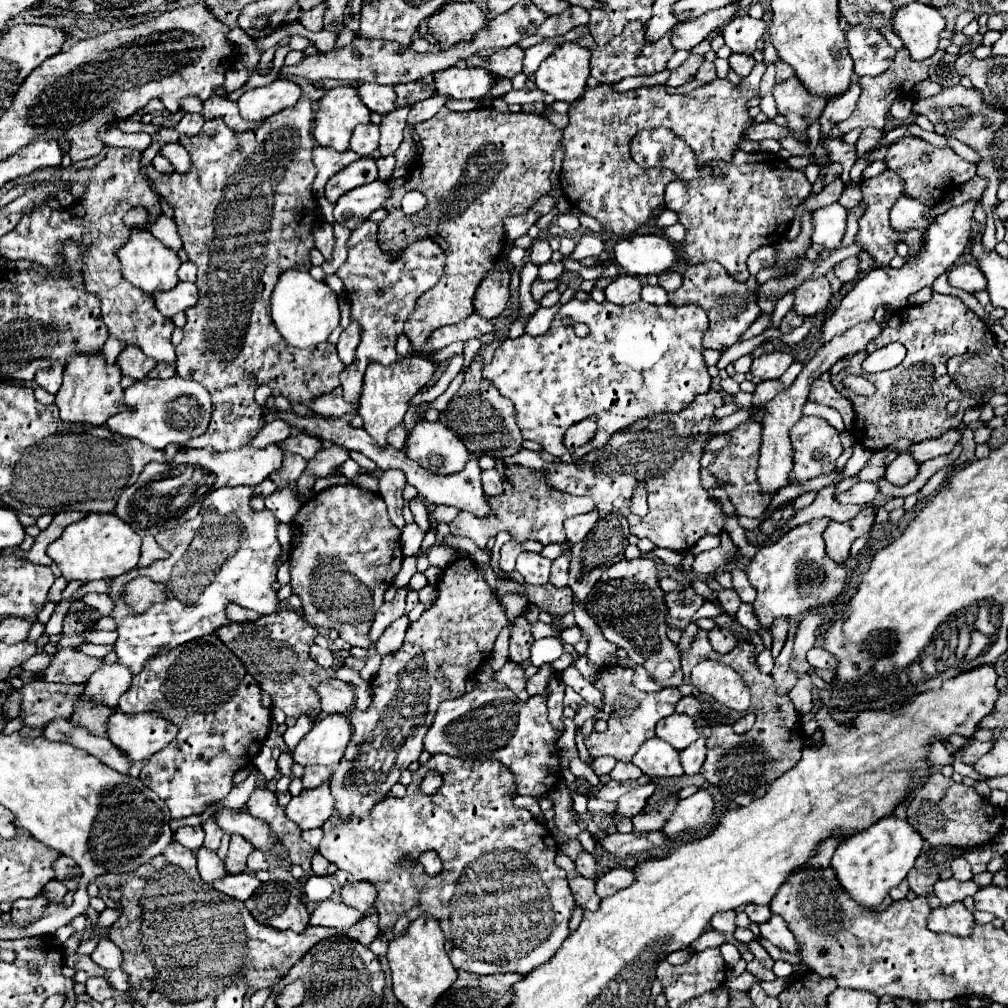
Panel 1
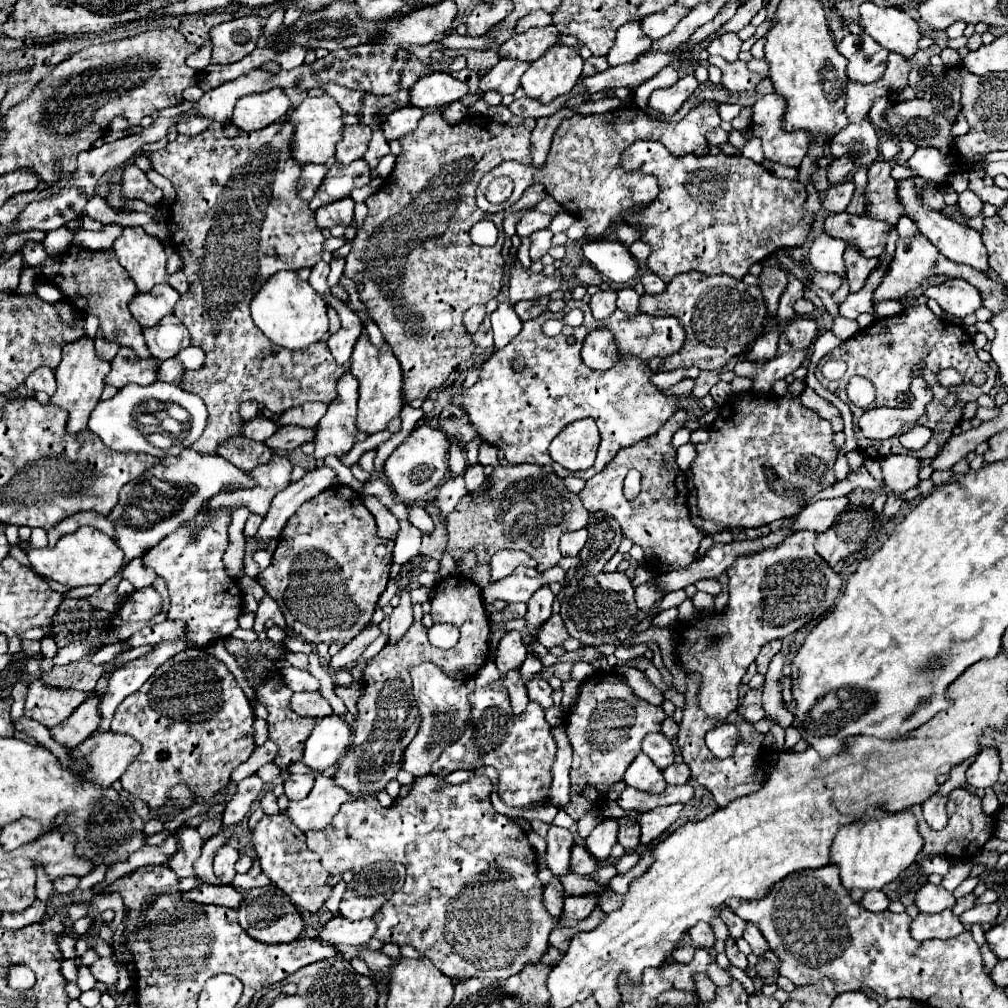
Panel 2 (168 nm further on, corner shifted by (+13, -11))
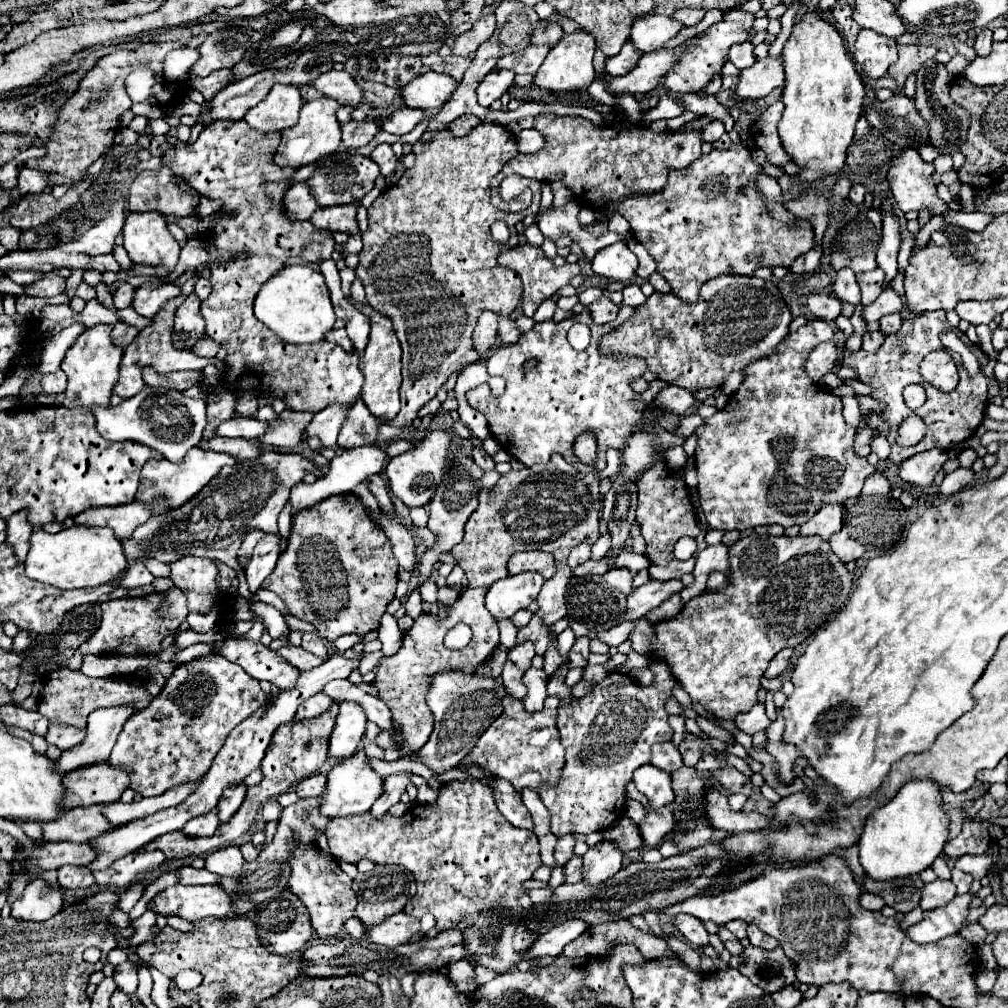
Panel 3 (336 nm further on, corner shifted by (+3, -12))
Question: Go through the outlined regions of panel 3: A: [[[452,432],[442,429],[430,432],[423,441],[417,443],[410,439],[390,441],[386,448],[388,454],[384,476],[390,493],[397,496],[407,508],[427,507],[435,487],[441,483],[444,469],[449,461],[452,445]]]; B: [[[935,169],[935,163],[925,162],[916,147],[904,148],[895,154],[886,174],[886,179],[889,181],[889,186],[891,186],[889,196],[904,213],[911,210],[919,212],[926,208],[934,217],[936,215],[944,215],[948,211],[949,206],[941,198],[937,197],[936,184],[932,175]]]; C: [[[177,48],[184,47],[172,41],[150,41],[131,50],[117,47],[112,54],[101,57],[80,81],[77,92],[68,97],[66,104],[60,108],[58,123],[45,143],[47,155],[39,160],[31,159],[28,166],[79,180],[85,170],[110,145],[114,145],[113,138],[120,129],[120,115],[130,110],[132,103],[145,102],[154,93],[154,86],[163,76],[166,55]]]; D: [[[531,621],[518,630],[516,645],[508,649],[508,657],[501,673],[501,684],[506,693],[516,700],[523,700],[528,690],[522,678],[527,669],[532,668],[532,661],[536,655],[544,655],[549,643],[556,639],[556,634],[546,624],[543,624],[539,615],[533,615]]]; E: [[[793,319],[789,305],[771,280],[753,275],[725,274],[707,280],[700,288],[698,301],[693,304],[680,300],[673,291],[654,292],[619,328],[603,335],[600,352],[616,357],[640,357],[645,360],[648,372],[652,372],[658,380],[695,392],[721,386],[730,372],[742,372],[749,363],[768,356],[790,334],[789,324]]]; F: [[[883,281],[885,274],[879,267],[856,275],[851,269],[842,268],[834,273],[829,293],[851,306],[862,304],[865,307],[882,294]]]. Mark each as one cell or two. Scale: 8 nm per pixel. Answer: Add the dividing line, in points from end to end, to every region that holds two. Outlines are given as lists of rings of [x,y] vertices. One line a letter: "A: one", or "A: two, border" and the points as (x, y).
A: two, border (416, 445), (406, 451), (388, 457)
B: one
C: two, border (161, 76), (146, 66), (137, 67), (131, 71), (124, 80), (124, 87), (132, 102)
D: two, border (516, 644), (529, 640), (533, 644), (536, 654)
E: one
F: two, border (856, 275), (855, 278), (859, 286), (860, 301), (862, 303)

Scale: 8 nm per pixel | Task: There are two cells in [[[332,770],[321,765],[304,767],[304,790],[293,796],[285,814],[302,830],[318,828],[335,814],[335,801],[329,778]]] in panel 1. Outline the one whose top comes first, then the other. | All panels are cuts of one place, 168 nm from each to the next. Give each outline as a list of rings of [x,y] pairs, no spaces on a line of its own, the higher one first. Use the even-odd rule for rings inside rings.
[[[311,765],[304,767],[304,776],[302,782],[304,789],[314,789],[322,784],[322,781],[329,781],[332,770],[321,765]]]
[[[322,781],[314,789],[304,789],[293,796],[285,814],[302,830],[318,828],[335,814],[335,801],[329,781]]]

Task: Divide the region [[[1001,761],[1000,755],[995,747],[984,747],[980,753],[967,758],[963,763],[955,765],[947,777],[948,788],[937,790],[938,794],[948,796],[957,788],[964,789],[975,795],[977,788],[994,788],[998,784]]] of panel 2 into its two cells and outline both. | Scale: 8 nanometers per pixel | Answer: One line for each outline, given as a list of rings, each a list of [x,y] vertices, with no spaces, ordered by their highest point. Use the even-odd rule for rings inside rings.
[[[984,747],[976,755],[974,763],[966,770],[966,783],[975,788],[994,788],[998,784],[1001,761],[995,747]]]
[[[971,756],[970,758],[967,758],[965,761],[963,761],[963,763],[955,765],[955,767],[953,767],[947,775],[948,788],[942,788],[942,790],[937,790],[937,793],[943,794],[942,796],[948,796],[953,790],[961,788],[968,793],[970,792],[975,795],[977,788],[966,783],[966,770],[969,769],[968,767],[972,765],[972,763],[974,763],[975,758],[975,756]]]

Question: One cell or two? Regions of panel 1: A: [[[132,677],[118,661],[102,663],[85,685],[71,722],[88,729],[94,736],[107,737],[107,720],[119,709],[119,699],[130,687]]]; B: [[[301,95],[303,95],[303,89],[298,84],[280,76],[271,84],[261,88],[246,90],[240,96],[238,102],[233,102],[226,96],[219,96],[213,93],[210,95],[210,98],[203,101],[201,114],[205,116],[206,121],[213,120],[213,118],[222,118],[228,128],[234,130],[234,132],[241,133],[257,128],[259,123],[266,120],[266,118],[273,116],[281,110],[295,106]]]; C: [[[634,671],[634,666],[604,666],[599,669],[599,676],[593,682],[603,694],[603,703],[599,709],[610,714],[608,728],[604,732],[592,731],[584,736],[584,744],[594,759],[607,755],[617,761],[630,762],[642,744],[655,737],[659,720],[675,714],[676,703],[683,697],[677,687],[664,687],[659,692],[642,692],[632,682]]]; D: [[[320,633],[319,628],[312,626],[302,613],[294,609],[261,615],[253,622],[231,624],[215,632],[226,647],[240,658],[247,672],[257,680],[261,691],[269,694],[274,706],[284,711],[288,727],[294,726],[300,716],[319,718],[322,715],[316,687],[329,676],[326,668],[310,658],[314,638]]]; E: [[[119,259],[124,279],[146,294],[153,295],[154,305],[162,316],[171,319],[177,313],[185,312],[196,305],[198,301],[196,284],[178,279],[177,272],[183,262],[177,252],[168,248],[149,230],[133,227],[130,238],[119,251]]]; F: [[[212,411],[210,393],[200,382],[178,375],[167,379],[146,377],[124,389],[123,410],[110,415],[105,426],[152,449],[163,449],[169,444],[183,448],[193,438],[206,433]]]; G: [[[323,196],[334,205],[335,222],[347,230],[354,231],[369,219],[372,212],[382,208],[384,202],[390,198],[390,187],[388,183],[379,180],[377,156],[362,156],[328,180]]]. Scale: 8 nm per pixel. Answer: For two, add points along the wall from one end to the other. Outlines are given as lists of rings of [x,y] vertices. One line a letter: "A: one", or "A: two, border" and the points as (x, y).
A: two, border (83, 694), (90, 701), (105, 705), (113, 710)
B: two, border (237, 102), (239, 115), (244, 119), (258, 123)
C: one
D: one
E: two, border (179, 281), (174, 287), (168, 290), (156, 290), (153, 294)
F: one
G: two, border (378, 179), (349, 189), (333, 203)

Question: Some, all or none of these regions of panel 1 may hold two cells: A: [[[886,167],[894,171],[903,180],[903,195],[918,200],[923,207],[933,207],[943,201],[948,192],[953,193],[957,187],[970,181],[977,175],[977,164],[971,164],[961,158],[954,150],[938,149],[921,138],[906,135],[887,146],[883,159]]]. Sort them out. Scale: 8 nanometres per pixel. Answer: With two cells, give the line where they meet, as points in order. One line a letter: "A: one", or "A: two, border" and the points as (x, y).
A: one

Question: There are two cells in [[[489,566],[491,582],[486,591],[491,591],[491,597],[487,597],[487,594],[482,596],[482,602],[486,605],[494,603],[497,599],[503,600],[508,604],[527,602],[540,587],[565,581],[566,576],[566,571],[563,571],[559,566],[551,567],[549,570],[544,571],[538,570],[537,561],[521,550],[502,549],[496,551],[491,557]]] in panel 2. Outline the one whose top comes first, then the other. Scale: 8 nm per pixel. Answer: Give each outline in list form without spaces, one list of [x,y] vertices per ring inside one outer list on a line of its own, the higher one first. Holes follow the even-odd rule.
[[[502,549],[496,551],[489,563],[491,582],[498,582],[511,575],[519,566],[538,568],[537,561],[521,550]]]
[[[519,566],[511,575],[502,581],[490,582],[486,591],[491,591],[491,597],[482,596],[484,604],[492,604],[497,599],[505,603],[527,602],[540,587],[565,581],[566,571],[555,566],[549,570],[538,570],[534,567]]]

